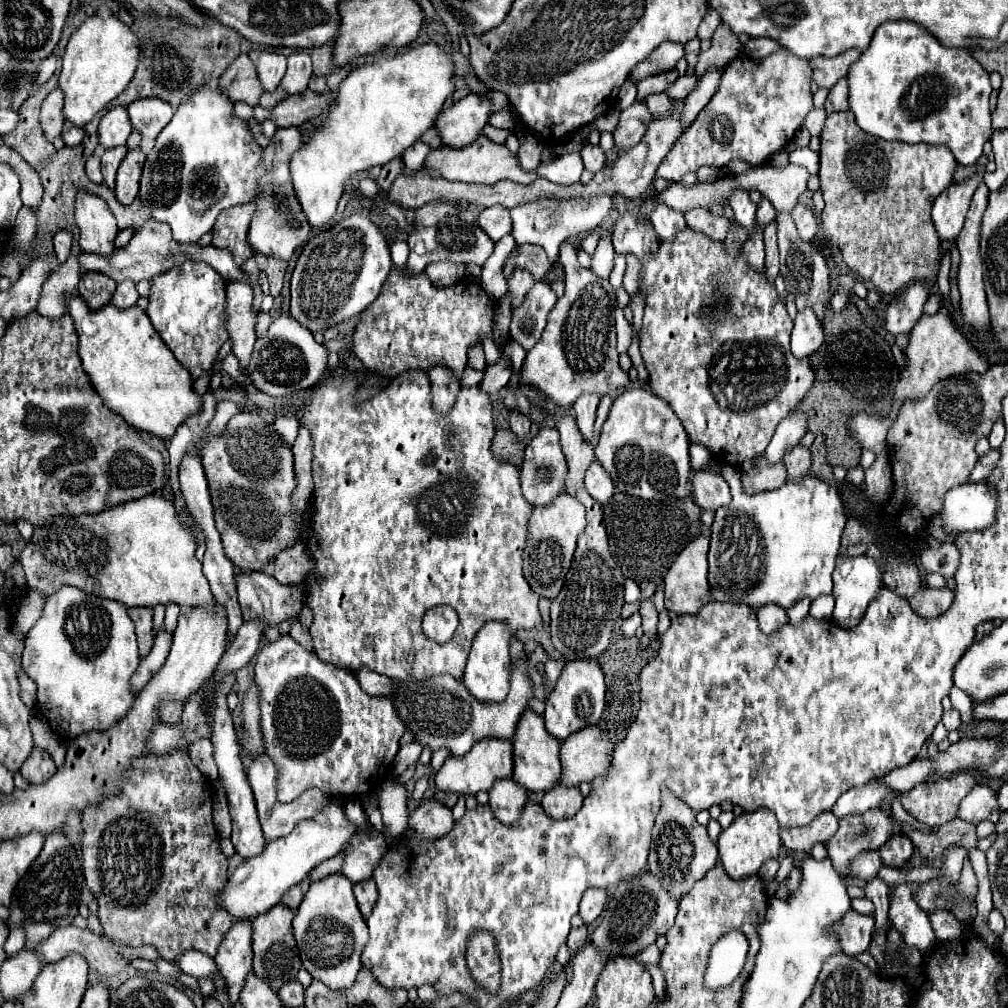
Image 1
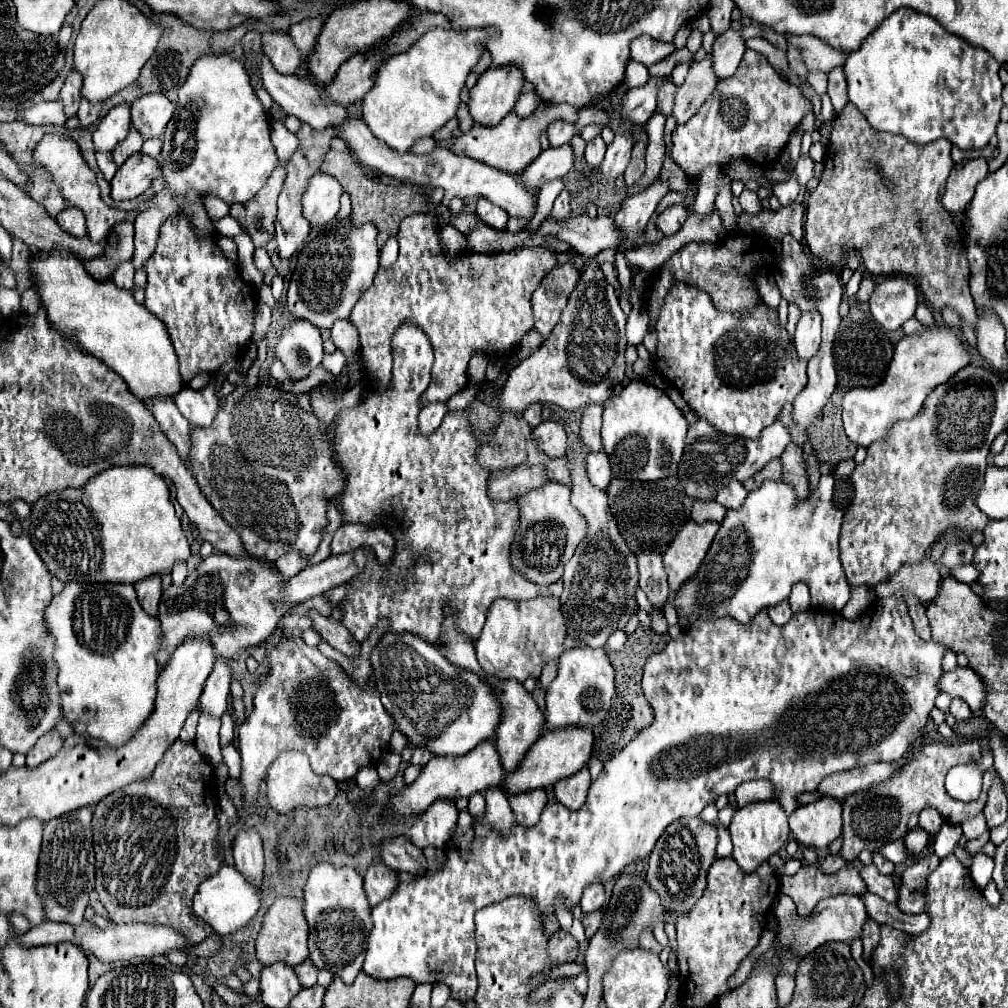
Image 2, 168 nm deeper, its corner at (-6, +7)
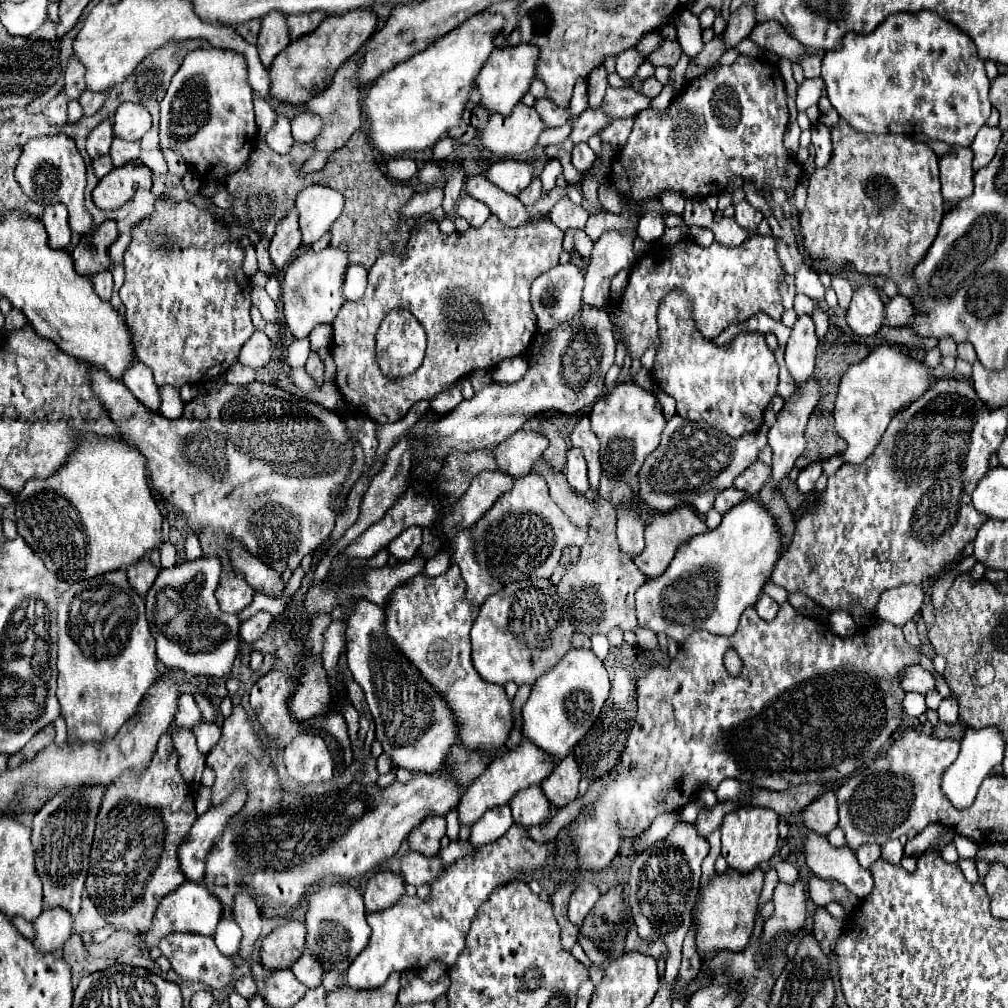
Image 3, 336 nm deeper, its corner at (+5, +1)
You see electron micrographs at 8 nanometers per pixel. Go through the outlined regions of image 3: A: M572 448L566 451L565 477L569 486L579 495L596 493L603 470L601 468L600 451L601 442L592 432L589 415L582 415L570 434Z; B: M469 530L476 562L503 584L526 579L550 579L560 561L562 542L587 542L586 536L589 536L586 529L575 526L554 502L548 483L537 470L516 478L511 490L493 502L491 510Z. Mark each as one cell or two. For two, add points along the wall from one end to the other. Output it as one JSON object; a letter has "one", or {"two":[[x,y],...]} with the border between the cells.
{"A":{"two":[[572,446],[574,445],[582,450],[590,491]]},"B":"one"}

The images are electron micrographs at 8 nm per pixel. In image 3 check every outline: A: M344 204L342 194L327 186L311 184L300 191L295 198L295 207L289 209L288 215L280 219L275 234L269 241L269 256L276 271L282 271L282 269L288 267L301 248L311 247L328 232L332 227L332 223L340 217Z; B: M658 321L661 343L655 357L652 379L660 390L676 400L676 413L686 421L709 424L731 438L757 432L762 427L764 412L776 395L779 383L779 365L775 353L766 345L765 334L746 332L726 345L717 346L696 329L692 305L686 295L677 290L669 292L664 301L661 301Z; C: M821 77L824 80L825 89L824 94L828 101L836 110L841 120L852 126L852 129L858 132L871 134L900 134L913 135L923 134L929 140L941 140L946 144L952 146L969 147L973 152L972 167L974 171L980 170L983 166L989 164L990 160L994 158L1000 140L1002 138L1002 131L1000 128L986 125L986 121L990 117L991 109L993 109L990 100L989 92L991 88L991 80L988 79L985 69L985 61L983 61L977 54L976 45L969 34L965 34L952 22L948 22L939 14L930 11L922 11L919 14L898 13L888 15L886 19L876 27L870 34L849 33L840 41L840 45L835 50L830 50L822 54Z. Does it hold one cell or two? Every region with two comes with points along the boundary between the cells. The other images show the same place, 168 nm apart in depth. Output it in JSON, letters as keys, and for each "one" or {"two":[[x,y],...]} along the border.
{"A":{"two":[[294,207],[297,214],[300,244],[302,247]]},"B":"one","C":{"two":[[985,125],[975,134],[971,144],[968,146]]}}

